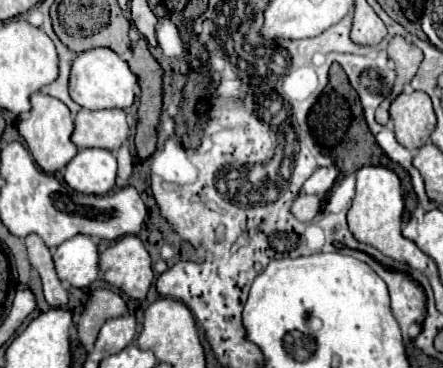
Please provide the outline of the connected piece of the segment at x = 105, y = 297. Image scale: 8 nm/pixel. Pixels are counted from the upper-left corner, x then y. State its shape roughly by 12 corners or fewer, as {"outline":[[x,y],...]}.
{"outline":[[96,289],[78,321],[78,339],[90,351],[100,327],[128,311],[110,289]]}

